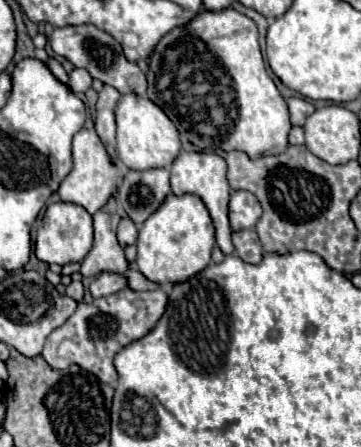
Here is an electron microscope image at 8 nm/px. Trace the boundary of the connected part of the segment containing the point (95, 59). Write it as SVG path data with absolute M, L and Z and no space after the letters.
M92 24L54 28L54 32L50 36L50 46L58 56L64 56L76 68L86 68L92 78L102 80L108 86L114 86L120 94L146 96L146 76L144 76L144 72L134 62L128 62L124 58L120 44L108 32L98 30Z

